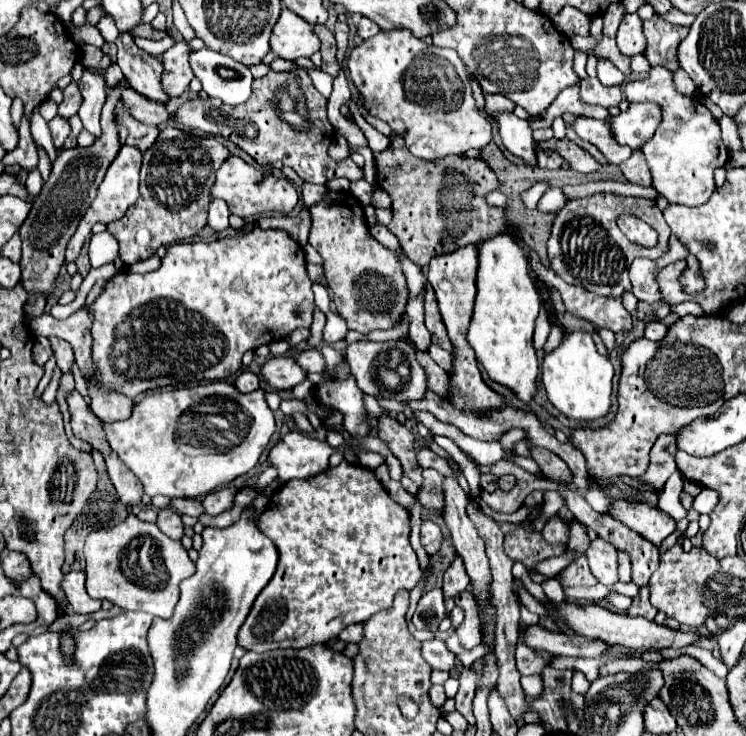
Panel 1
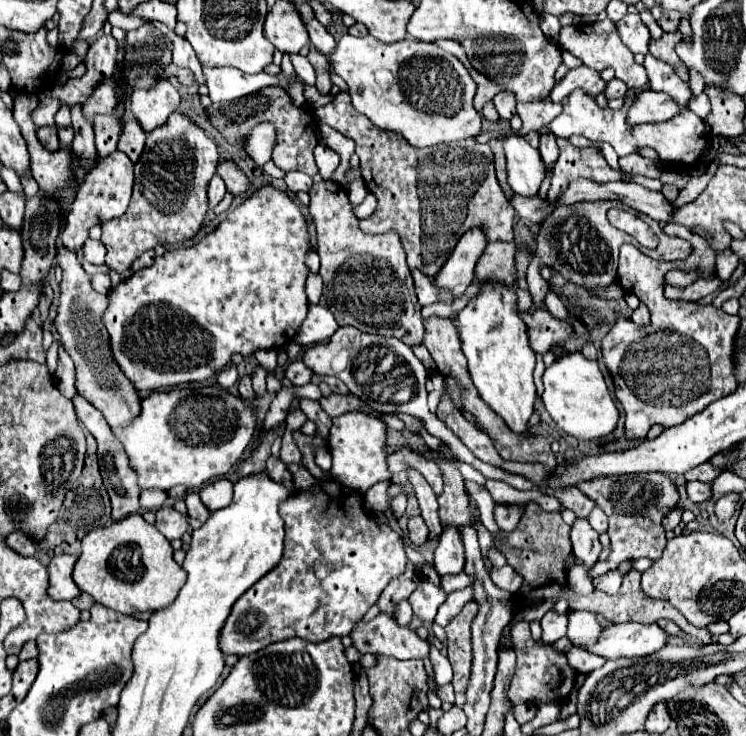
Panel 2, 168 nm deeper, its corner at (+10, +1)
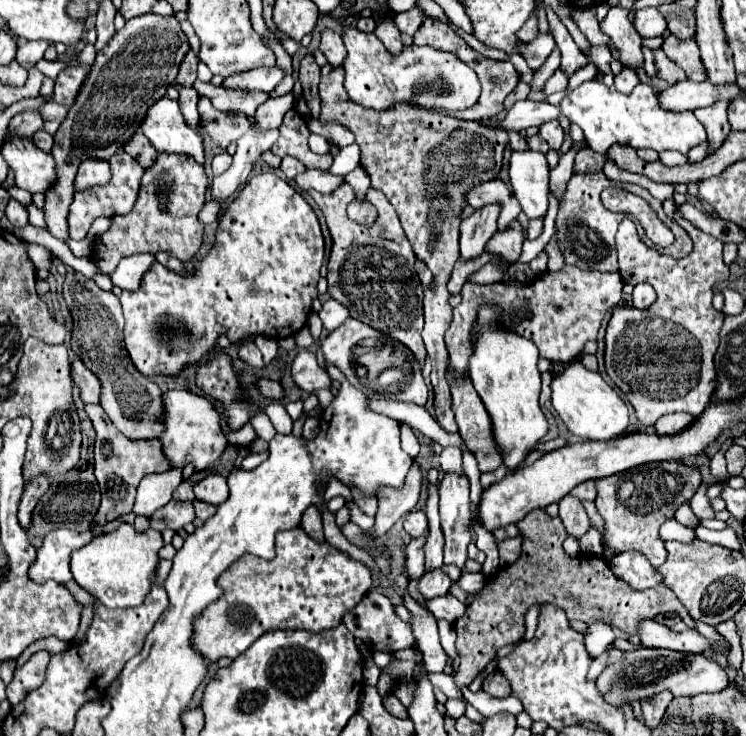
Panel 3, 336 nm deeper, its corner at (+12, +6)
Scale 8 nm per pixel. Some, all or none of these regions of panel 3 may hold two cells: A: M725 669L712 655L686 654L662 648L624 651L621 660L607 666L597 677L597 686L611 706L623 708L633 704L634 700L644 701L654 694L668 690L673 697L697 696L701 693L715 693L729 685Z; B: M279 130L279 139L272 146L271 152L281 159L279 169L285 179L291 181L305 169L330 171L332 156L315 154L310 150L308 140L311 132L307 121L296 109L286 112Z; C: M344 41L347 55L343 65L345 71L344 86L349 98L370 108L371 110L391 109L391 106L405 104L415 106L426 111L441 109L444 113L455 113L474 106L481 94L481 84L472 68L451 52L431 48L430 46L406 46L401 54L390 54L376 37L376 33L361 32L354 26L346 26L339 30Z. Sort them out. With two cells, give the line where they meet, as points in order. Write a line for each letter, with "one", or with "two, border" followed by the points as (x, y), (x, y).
A: one
B: two, border (280, 158), (292, 155), (305, 168)
C: one

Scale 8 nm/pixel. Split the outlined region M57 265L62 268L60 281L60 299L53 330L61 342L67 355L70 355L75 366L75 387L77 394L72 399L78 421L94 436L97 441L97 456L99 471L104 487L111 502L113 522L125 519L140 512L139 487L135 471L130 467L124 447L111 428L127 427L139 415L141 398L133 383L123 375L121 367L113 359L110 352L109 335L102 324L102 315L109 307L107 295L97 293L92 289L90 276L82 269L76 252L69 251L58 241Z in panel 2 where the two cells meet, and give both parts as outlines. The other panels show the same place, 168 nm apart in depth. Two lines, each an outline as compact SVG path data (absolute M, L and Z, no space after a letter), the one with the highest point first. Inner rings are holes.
M60 241L56 246L55 260L62 268L63 276L59 283L60 299L53 330L74 363L77 395L98 409L110 428L127 427L139 415L141 398L110 352L109 335L102 324L102 315L109 307L109 300L107 295L92 289L91 277L82 269L76 252L66 249Z
M76 394L72 399L72 404L79 423L94 436L94 440L98 443L97 459L99 463L99 471L106 492L108 492L110 498L113 522L125 519L136 512L140 512L140 490L137 484L137 476L135 475L135 471L130 467L122 443L120 443L115 435L113 435L112 430L110 426L108 426L108 423L106 423L106 419L104 419L102 413L94 408L91 403L88 403L86 399L83 399L82 396Z

